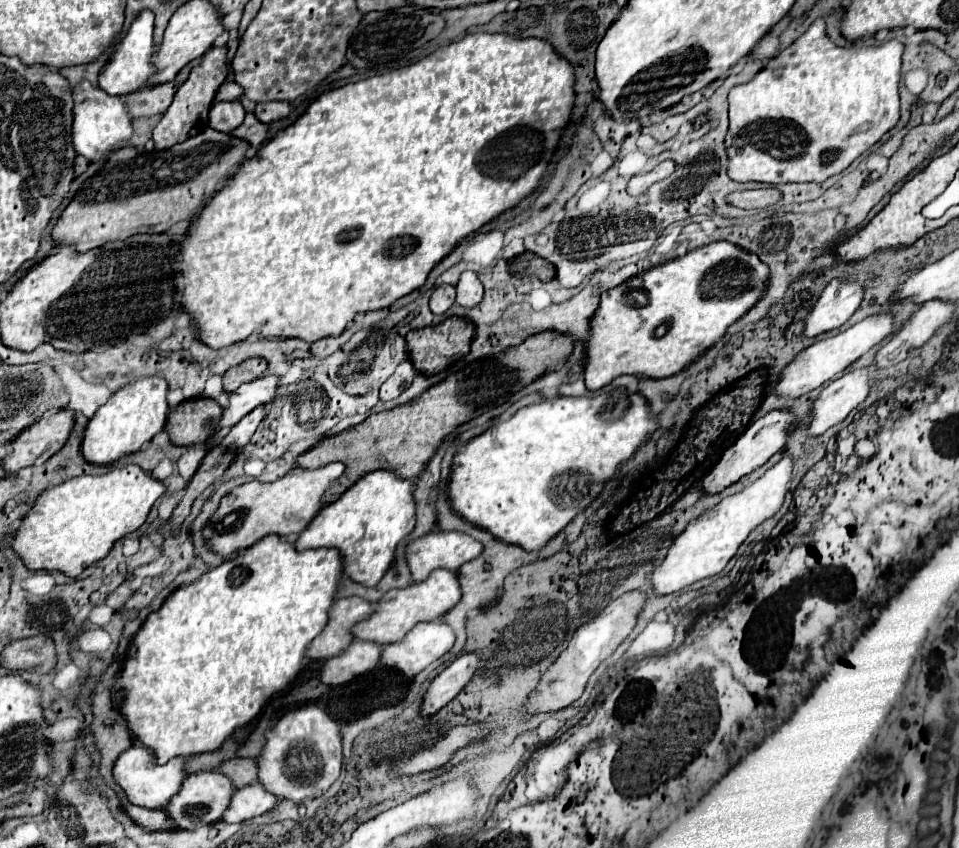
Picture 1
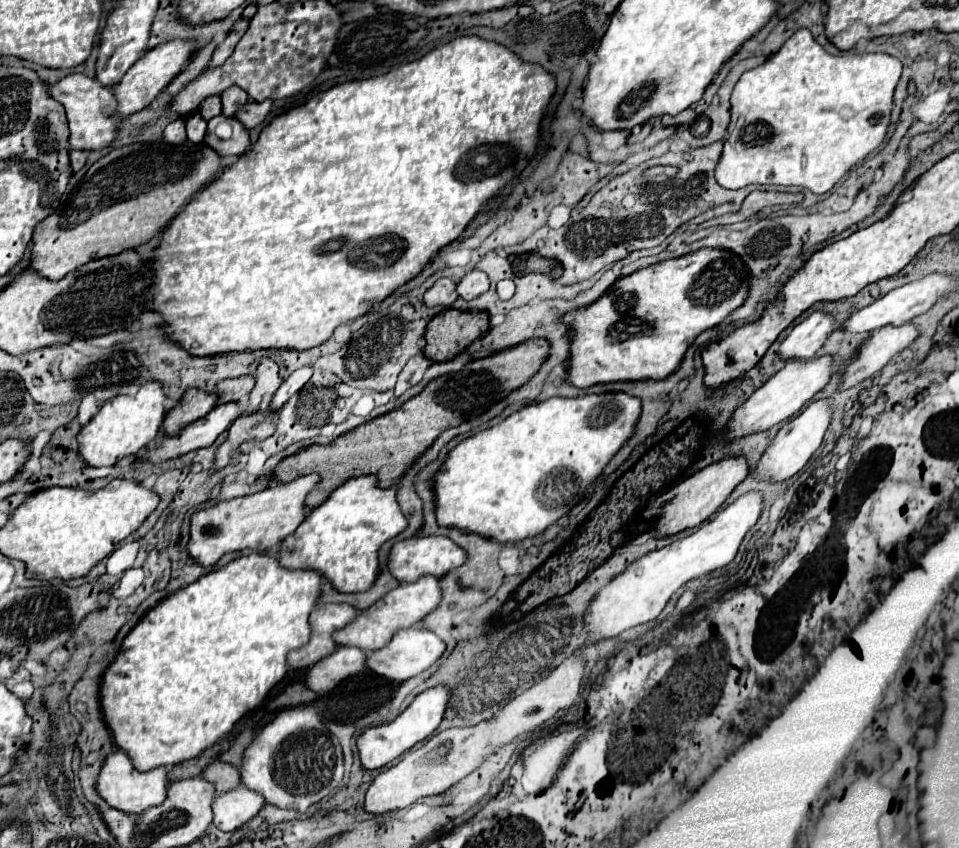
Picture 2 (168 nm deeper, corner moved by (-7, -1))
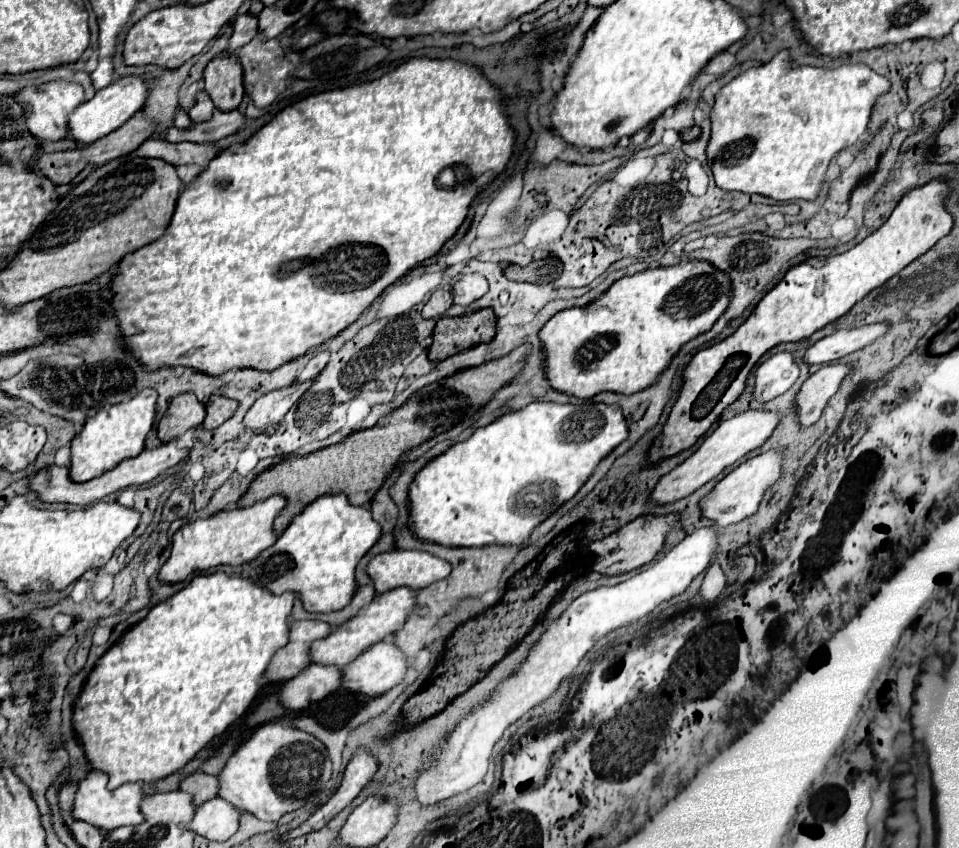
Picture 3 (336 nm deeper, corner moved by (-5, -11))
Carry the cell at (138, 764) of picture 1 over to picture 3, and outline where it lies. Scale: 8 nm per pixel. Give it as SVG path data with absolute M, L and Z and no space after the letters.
M91 770L81 782L79 788L75 792L75 802L73 802L73 818L93 824L103 832L115 830L119 826L135 826L143 820L143 814L139 812L139 804L143 800L143 790L141 784L123 784L117 790L109 790L107 788L107 774Z

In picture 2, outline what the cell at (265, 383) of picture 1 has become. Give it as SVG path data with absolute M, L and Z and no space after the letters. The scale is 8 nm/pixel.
M227 402L227 404L213 408L205 418L193 422L193 426L189 426L187 430L181 430L181 434L177 438L165 436L161 448L147 450L143 458L151 460L151 462L163 462L163 460L169 460L175 456L183 456L191 450L211 446L215 442L215 438L219 438L219 434L223 434L239 416L245 414L243 406L245 404L241 404L241 402Z

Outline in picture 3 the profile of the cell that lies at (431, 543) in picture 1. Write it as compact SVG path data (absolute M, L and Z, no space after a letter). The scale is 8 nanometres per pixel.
M391 550L385 554L379 554L375 558L371 558L371 562L367 564L367 574L373 580L373 586L377 590L377 594L383 594L391 588L399 588L399 586L407 586L413 590L421 590L437 580L443 580L447 574L451 574L451 564L447 564L445 560L431 556L427 552L417 552L417 550Z

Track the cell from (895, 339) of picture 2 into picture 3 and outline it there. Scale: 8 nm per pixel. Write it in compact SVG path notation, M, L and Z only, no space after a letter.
M827 364L803 382L801 390L795 396L799 428L807 428L819 420L821 410L825 408L827 400L839 390L839 384L843 382L847 372L847 364Z

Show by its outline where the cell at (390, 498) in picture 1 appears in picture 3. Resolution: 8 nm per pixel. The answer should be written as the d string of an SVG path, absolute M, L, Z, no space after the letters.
M329 494L317 498L295 516L279 540L249 562L247 576L271 594L299 594L307 612L335 612L351 602L357 588L355 566L379 536L381 528L369 508L347 504L343 494Z

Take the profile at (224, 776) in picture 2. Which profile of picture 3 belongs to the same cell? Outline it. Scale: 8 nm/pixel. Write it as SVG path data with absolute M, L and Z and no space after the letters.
M193 772L181 780L179 790L189 792L193 796L193 804L199 806L217 796L217 778L203 772Z

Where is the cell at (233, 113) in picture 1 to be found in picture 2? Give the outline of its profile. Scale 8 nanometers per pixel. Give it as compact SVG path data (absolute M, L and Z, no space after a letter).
M229 88L221 94L221 100L223 100L223 114L227 118L233 118L247 104L247 92L243 92L241 88Z

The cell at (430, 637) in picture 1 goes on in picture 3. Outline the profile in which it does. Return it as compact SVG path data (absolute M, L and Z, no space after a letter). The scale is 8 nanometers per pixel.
M383 640L341 668L341 686L357 694L381 696L403 680L405 670L405 654L391 640Z

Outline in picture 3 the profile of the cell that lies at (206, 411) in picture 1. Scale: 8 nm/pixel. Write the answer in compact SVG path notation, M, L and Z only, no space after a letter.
M179 394L171 400L167 412L159 420L157 434L161 442L169 442L179 434L197 428L205 418L205 406L191 394Z

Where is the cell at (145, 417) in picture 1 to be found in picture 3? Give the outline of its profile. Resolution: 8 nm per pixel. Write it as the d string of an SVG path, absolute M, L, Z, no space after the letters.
M147 388L139 392L125 404L115 404L109 410L99 410L95 416L87 418L83 430L71 440L71 466L69 476L73 482L87 482L103 472L115 468L119 460L135 458L145 446L145 438L153 426L157 392Z

